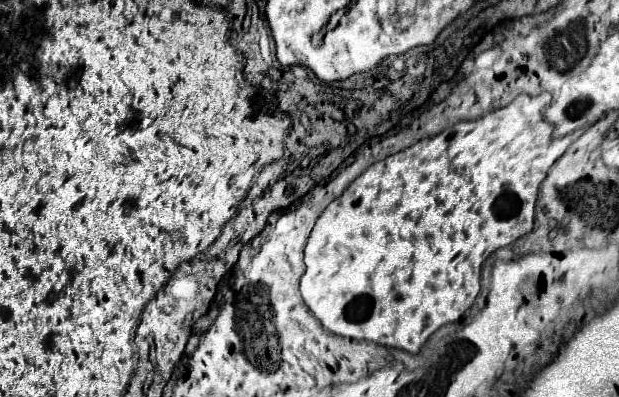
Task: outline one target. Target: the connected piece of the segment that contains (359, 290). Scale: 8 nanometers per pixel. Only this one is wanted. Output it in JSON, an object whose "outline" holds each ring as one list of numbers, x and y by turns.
{"outline":[[541,93,537,97,521,95,513,103,509,103,507,107,491,111,481,119,457,123,457,125,445,129,443,133,439,133,435,137,421,139,413,147,409,147,405,151,399,151,399,153,371,165,361,177,357,177,347,187,347,191,341,197,337,197,335,201,331,201,327,205,323,215,317,219,317,223,311,231,311,237,307,241,307,247,305,247,307,271,301,277,301,295,303,295,305,303,309,305,309,309,313,311,313,315,323,323,325,329,329,329,329,331,333,331,335,335,341,335,341,337,371,341,371,343,377,343,377,345,403,349,403,351,415,355,415,353,419,353,421,345,439,327,443,327,447,323,455,323,463,317,463,313,473,305,473,301,479,293,481,265,485,263,485,259,491,253,495,253,497,249,503,249,503,247,515,243,519,237,527,235,535,227,535,205,537,205,539,187,545,181,547,171,551,169,551,165,569,147,569,137,555,139,553,137,553,127,543,117,543,111,545,111,545,107,549,107,551,99,553,99,551,93]]}

